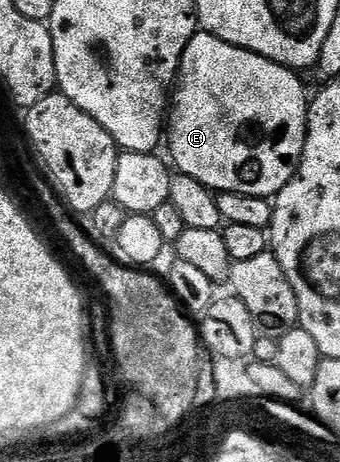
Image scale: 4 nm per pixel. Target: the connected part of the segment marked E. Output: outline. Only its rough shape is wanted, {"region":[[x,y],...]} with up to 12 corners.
{"region":[[207,31],[167,112],[172,167],[276,197],[310,97],[294,69]]}

